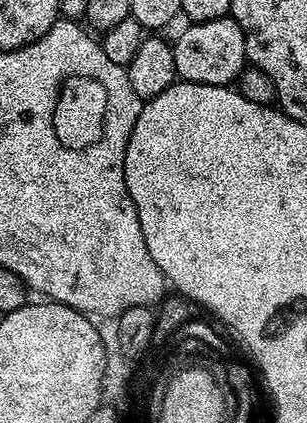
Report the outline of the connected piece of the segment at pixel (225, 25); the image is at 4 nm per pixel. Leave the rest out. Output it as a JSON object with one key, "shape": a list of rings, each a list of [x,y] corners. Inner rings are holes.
{"shape":[[[228,17],[217,21],[188,22],[186,26],[187,28],[173,39],[171,48],[176,76],[184,83],[200,83],[214,87],[234,84],[249,63],[245,37],[239,22]]]}

